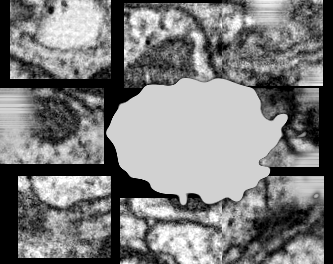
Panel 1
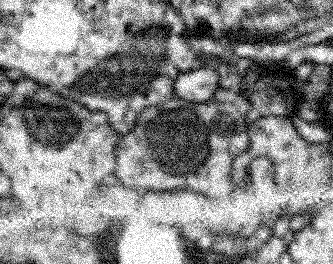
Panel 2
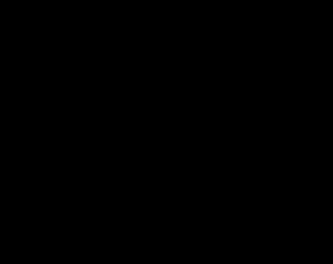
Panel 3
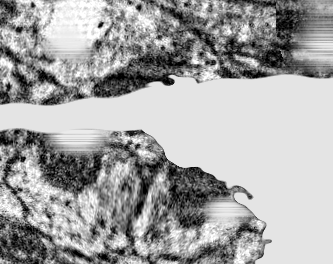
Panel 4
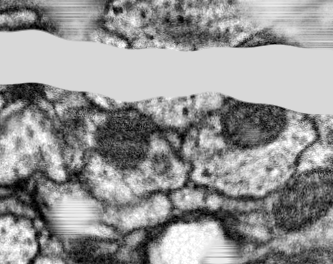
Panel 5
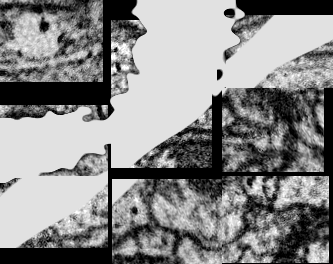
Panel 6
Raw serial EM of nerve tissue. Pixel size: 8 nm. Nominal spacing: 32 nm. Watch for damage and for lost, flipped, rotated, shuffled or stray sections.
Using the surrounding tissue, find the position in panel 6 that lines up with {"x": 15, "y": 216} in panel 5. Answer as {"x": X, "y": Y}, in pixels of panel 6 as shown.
{"x": 324, "y": 239}

